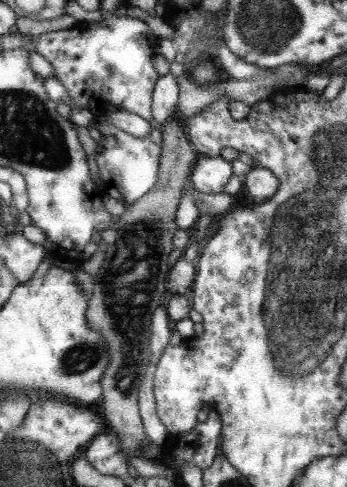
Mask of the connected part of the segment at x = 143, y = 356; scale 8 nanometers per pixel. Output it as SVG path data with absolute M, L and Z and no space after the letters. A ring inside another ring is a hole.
M176 109L174 110L174 116L168 117L166 122L160 124L160 127L162 127L162 151L158 158L156 181L140 199L131 203L121 215L113 219L108 228L100 231L103 240L100 248L104 251L104 260L98 269L92 295L87 299L86 309L84 309L86 326L96 330L102 336L102 342L106 344L108 363L106 363L102 375L100 375L102 411L108 428L118 438L120 453L126 458L128 466L128 461L131 458L141 455L141 450L147 441L144 430L142 430L140 416L138 416L137 397L138 388L140 382L142 382L142 374L146 372L148 362L150 362L150 349L148 349L148 346L150 346L150 332L152 332L152 329L150 329L151 315L158 307L158 304L163 302L165 295L168 294L165 282L170 267L168 267L166 259L168 254L175 249L172 243L172 237L174 237L174 232L177 230L174 215L182 197L182 186L188 179L190 169L198 155L185 135L185 128L178 120Z

